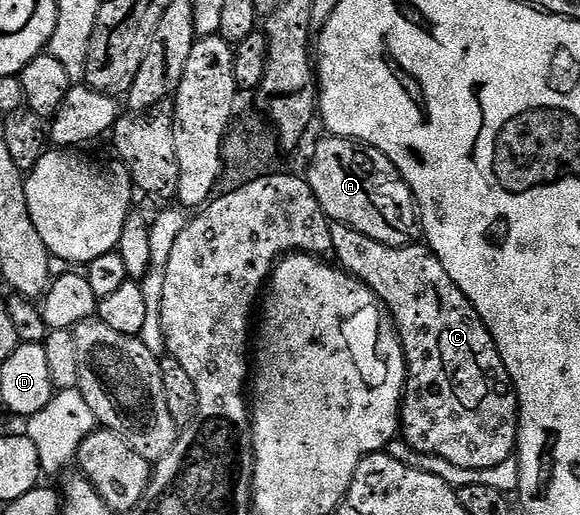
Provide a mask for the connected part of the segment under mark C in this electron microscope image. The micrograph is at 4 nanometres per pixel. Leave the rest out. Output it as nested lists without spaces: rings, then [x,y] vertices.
[[[340,222],[331,228],[331,248],[338,265],[363,282],[387,307],[407,357],[407,386],[403,390],[401,438],[417,452],[449,460],[460,468],[494,468],[513,457],[519,441],[519,398],[501,360],[501,352],[473,304],[449,280],[449,272],[426,245],[386,246]]]

